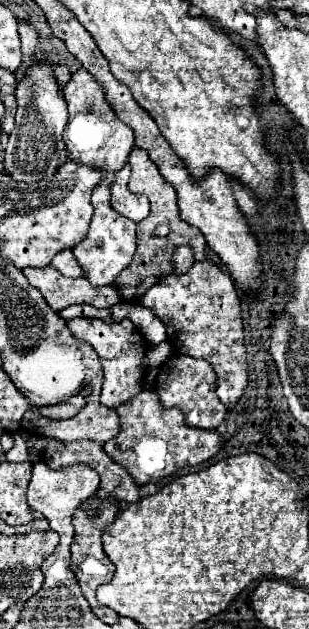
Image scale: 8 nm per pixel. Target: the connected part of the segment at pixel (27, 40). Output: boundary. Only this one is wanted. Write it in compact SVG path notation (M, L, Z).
M19 22L19 36L21 36L21 44L23 44L23 64L21 64L21 70L27 70L37 58L33 56L35 48L39 46L39 40L37 40L37 30L33 24L29 22Z

